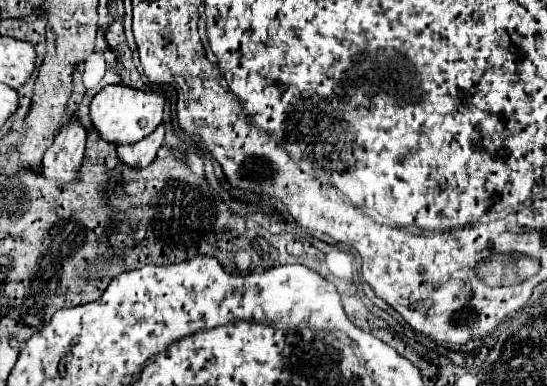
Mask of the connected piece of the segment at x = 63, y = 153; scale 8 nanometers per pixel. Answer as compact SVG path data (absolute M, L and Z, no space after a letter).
M73 117L55 137L53 145L43 155L43 177L55 179L61 185L71 183L77 179L81 163L83 163L83 149L85 149L87 131L81 127L77 117Z

